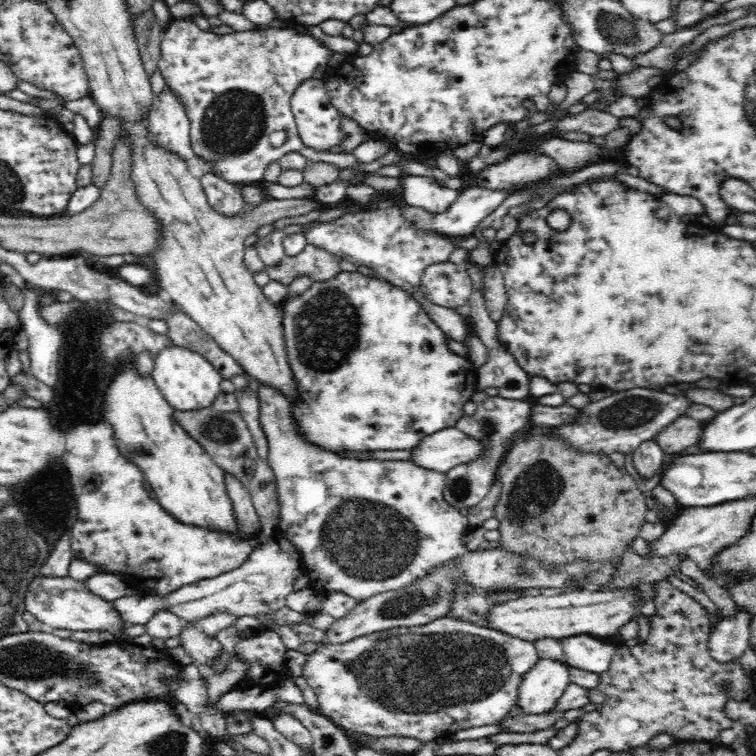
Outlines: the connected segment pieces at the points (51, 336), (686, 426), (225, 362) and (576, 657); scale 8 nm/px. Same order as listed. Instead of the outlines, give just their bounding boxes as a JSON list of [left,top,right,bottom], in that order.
[[17,287,63,389],[654,416,704,455],[165,307,246,381],[561,635,616,673]]

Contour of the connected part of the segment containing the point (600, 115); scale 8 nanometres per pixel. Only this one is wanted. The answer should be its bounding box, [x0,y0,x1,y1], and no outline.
[555,109,622,138]

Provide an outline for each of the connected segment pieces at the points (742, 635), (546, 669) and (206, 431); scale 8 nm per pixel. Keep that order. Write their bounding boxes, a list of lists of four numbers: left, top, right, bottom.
[[708,611,750,663],[517,659,571,715],[173,407,280,537]]

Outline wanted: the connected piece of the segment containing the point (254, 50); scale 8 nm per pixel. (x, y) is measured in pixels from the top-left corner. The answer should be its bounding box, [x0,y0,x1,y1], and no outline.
[157,18,449,185]

